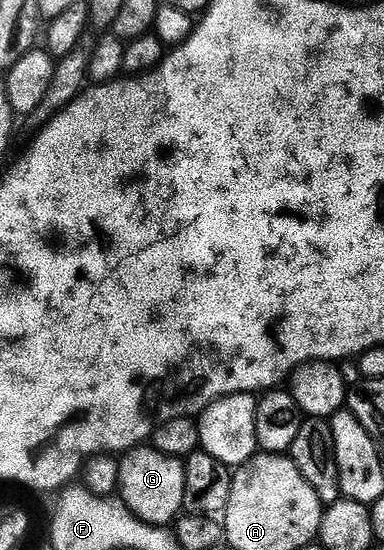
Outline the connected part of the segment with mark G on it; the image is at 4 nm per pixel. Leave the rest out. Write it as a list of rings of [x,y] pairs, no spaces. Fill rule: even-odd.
[[[138,447],[129,450],[119,461],[120,500],[141,521],[148,525],[169,527],[181,516],[184,505],[185,466],[178,458],[163,455],[152,447]]]

